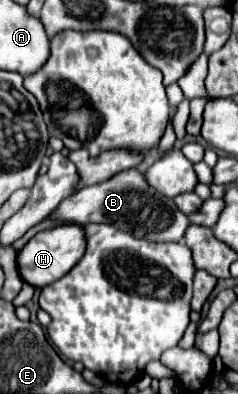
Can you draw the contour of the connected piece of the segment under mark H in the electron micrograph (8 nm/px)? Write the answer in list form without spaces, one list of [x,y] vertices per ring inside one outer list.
[[[61,225],[53,229],[45,229],[37,233],[33,239],[29,239],[19,251],[17,251],[17,269],[25,283],[29,283],[35,289],[41,289],[65,273],[81,259],[85,253],[85,233],[81,231],[81,225]]]

